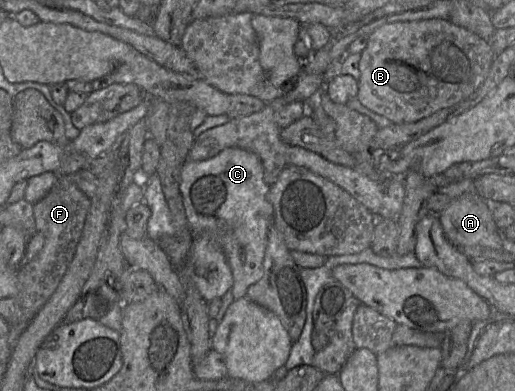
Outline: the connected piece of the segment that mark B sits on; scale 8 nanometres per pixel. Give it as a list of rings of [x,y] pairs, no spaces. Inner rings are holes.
[[[450,19],[385,23],[368,35],[367,45],[361,52],[356,98],[363,106],[394,124],[414,123],[469,98],[484,82],[495,56],[488,41],[455,25]]]

